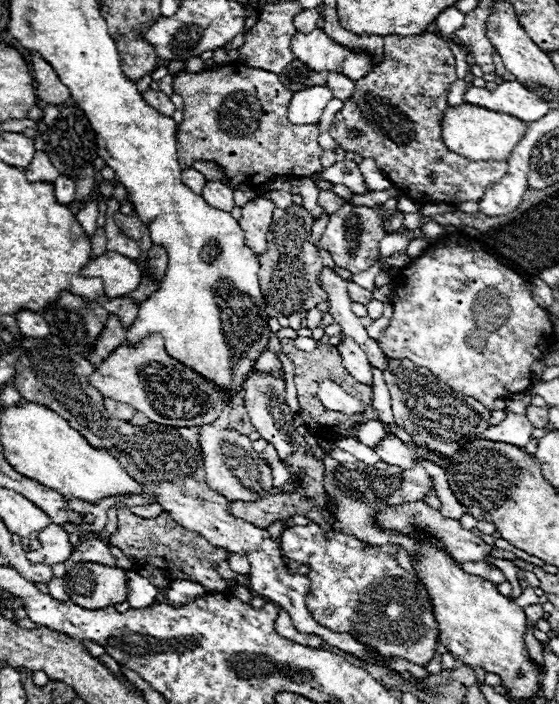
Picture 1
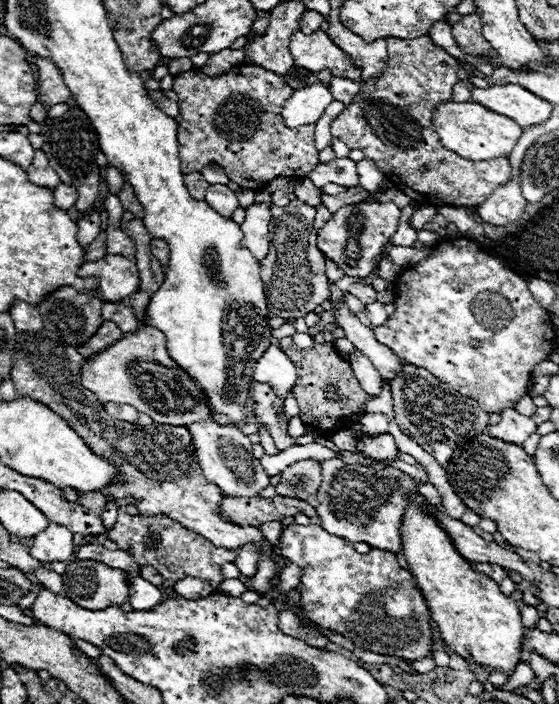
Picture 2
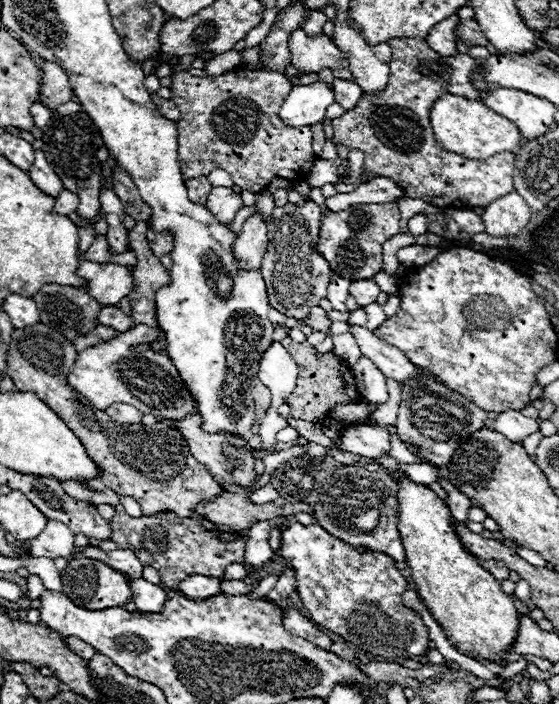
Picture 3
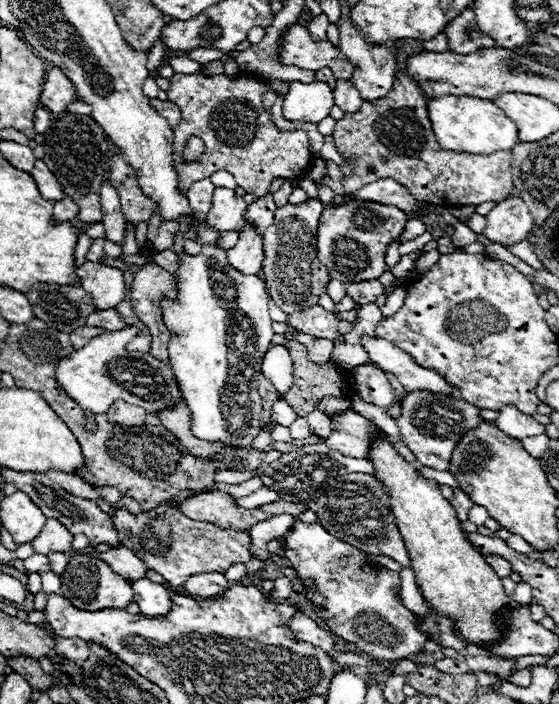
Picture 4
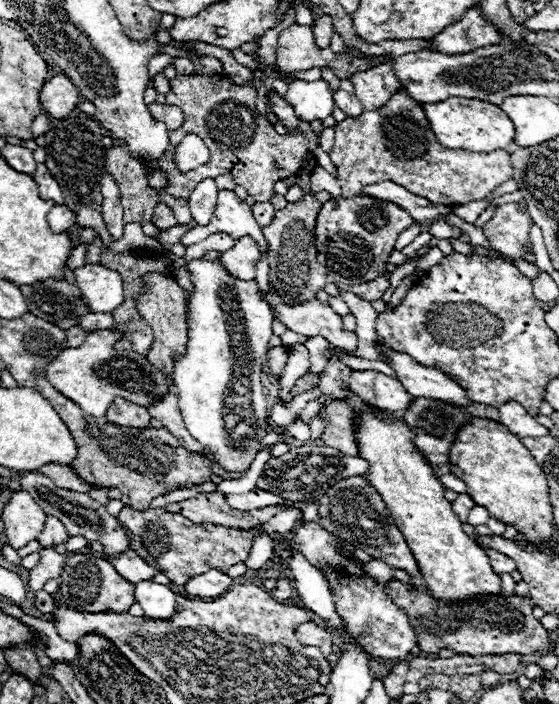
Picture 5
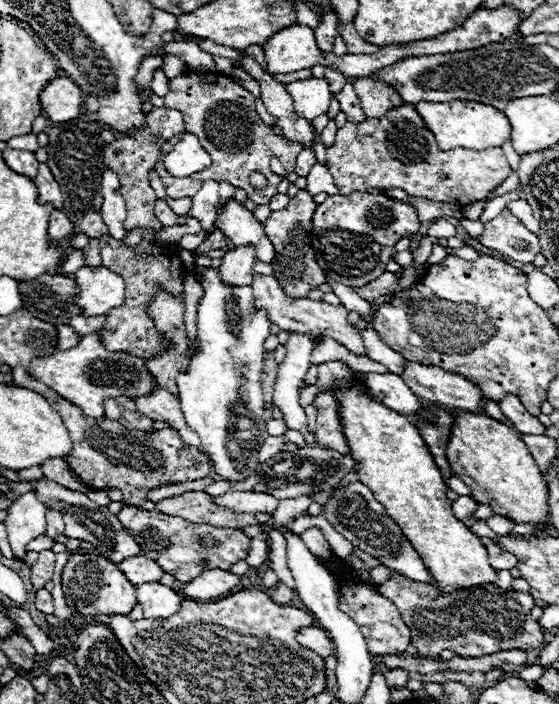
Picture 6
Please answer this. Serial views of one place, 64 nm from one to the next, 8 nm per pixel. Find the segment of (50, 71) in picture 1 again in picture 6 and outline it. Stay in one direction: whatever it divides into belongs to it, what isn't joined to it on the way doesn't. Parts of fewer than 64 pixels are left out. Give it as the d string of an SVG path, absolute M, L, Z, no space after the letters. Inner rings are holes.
M60 76L50 80L42 94L40 104L52 122L68 122L80 116L82 106L82 90L70 78Z

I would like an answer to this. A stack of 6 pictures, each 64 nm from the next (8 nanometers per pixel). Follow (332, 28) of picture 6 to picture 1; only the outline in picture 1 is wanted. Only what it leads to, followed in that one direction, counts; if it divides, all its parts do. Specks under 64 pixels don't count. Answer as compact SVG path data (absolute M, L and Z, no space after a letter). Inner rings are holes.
M302 10L302 14L298 14L298 16L294 18L294 26L296 26L298 32L310 34L310 32L316 28L318 20L320 20L320 14L318 14L316 10Z

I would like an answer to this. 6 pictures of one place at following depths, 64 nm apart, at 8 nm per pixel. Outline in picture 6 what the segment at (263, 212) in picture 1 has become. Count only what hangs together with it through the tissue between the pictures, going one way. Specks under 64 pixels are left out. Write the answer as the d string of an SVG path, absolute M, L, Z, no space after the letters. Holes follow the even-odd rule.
M238 246L232 252L226 252L220 264L220 280L228 286L248 286L252 284L252 264L256 256L252 246Z

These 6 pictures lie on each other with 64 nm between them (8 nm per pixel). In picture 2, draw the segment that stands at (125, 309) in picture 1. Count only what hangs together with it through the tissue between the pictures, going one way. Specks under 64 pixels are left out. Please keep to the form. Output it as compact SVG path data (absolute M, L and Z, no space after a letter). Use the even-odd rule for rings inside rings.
M104 302L102 306L102 320L112 320L122 332L134 332L138 328L138 320L134 318L134 312L130 306L124 306L120 302Z

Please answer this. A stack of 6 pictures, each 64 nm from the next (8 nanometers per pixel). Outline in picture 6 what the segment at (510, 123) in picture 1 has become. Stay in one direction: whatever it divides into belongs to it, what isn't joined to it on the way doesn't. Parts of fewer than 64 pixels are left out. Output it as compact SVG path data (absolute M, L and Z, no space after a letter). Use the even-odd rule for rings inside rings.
M450 100L450 102L418 102L416 112L422 116L426 126L436 136L440 150L452 148L470 148L470 150L486 150L490 146L502 146L510 140L512 126L508 118L498 112L494 106L468 102L468 100Z

